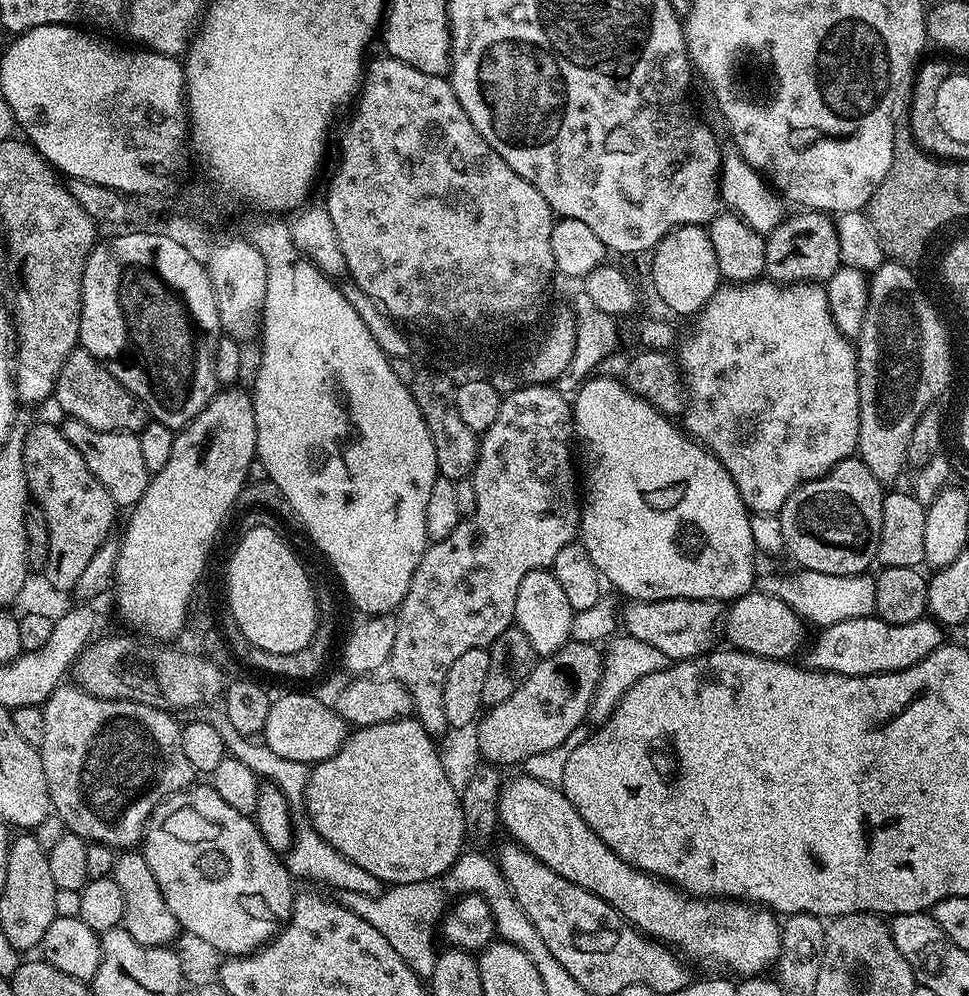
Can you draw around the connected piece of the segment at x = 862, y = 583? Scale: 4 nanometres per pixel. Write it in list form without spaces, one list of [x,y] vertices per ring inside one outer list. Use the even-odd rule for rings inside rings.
[[[795,570],[789,576],[776,576],[766,585],[767,591],[776,596],[786,606],[790,606],[809,625],[823,626],[842,622],[846,618],[870,616],[876,611],[874,606],[874,586],[876,577],[872,574],[818,574],[818,570]]]

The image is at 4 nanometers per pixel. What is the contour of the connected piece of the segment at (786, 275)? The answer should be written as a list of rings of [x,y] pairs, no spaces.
[[[796,210],[793,216],[792,213],[785,215],[778,227],[767,233],[764,245],[766,246],[766,266],[764,271],[767,279],[782,284],[827,282],[842,267],[840,251],[838,250],[838,238],[836,237],[836,225],[833,217],[826,212]]]

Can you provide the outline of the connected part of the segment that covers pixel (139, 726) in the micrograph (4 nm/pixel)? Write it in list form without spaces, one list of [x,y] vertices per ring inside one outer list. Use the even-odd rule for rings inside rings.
[[[65,682],[59,688],[56,688],[54,694],[50,694],[50,698],[42,707],[46,718],[46,731],[44,731],[38,751],[42,758],[42,770],[46,770],[46,786],[52,799],[52,812],[60,816],[67,831],[78,834],[84,840],[94,844],[105,844],[113,848],[113,850],[135,849],[143,841],[144,828],[148,825],[148,820],[152,817],[153,810],[160,804],[161,800],[171,796],[173,792],[182,792],[185,788],[192,787],[197,779],[197,770],[190,764],[182,748],[181,725],[179,723],[176,724],[175,718],[177,717],[171,711],[164,711],[160,708],[134,701],[104,700],[101,697],[91,696],[90,693],[84,692],[83,688],[72,682]],[[118,804],[120,804],[120,810],[124,810],[124,812],[120,812],[124,816],[116,818],[116,820],[106,816],[106,814],[118,814]]]

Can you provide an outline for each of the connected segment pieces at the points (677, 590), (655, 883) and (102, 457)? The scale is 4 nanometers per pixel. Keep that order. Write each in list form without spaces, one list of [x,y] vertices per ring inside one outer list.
[[[593,375],[585,379],[575,389],[576,400],[571,401],[572,426],[574,440],[578,445],[578,460],[584,463],[582,468],[582,511],[580,513],[579,543],[584,545],[586,554],[590,554],[590,562],[599,570],[601,577],[608,580],[624,596],[629,596],[629,601],[637,600],[669,600],[670,598],[694,598],[695,600],[719,600],[731,602],[747,592],[753,591],[752,579],[756,576],[756,564],[752,555],[757,555],[758,549],[754,538],[750,534],[750,513],[744,499],[738,494],[734,480],[718,462],[718,458],[707,448],[696,443],[687,432],[676,428],[669,417],[663,416],[653,404],[646,402],[633,392],[619,379],[611,380],[608,376]]]
[[[520,776],[503,785],[500,789],[500,819],[499,823],[509,832],[511,839],[521,844],[534,858],[538,858],[554,874],[582,886],[582,890],[590,890],[598,898],[602,898],[618,914],[622,914],[625,920],[629,920],[638,932],[659,940],[665,946],[671,946],[685,961],[693,965],[702,964],[710,968],[729,968],[737,972],[737,977],[747,978],[767,973],[777,963],[780,956],[780,930],[781,921],[777,913],[771,908],[758,904],[750,904],[742,900],[730,900],[727,898],[705,898],[692,896],[675,884],[668,883],[658,876],[652,876],[649,872],[643,872],[632,864],[627,864],[578,814],[571,802],[564,797],[563,791],[544,780],[535,780],[532,776]]]
[[[68,418],[63,421],[62,427],[70,446],[82,454],[90,474],[106,486],[106,494],[115,502],[117,509],[128,510],[137,504],[146,494],[150,474],[146,470],[146,462],[142,459],[142,449],[138,446],[138,435],[134,432],[103,432],[86,426],[86,422]]]

